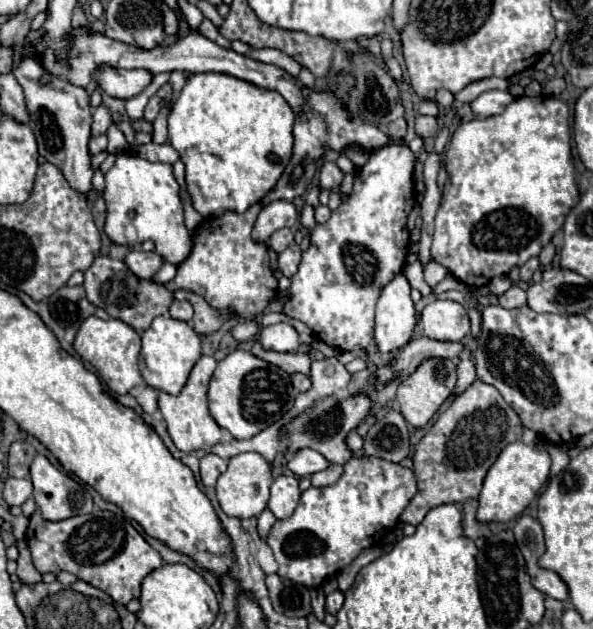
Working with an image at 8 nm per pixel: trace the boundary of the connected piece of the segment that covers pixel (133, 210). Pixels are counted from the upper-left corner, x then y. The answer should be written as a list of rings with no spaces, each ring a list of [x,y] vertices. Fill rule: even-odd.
[[[119,153],[115,165],[105,173],[105,233],[117,245],[141,245],[143,241],[151,239],[155,243],[155,253],[161,255],[165,261],[179,265],[191,253],[191,231],[187,231],[183,223],[183,205],[179,199],[179,185],[173,175],[173,167],[167,163],[151,163],[137,153]],[[135,231],[135,241],[129,241],[127,233]]]

